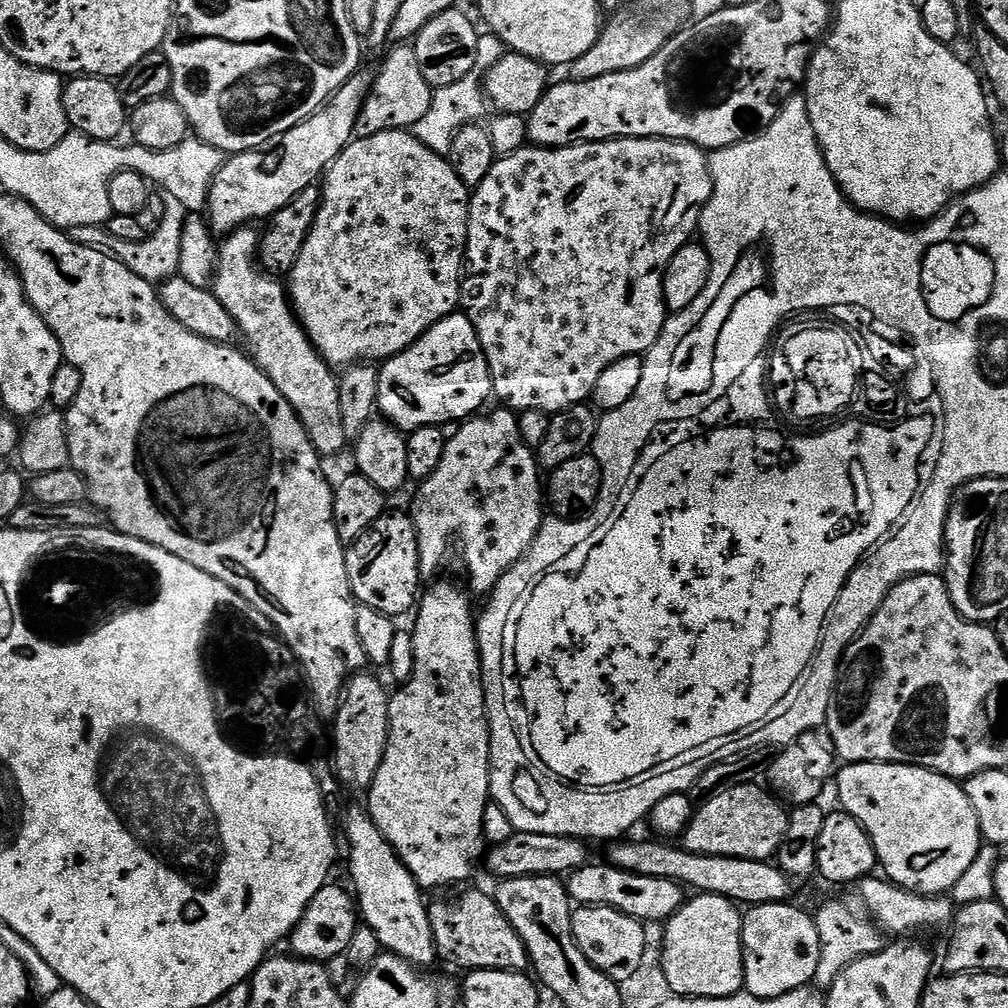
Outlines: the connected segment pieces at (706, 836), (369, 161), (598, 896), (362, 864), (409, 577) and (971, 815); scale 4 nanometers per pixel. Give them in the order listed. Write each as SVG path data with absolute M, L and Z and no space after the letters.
M759 783L738 786L718 794L718 798L704 800L682 833L682 847L698 854L771 861L784 845L790 812L767 787L760 787L764 786Z
M399 128L398 130L386 130L382 134L374 134L370 138L356 138L352 143L346 146L346 150L342 150L342 154L333 164L328 167L328 171L322 180L322 191L324 197L320 203L318 210L318 218L314 220L314 226L310 230L310 234L306 238L306 242L302 246L302 254L298 254L298 262L294 262L290 273L292 279L292 288L290 284L290 303L300 321L304 325L304 330L308 337L312 340L312 345L320 351L326 363L330 366L351 366L361 362L383 362L389 360L392 356L397 356L399 352L405 352L414 342L418 342L418 338L426 335L430 329L442 322L448 316L453 315L461 307L462 304L462 277L466 271L466 249L468 247L468 201L470 199L470 188L462 182L462 178L453 168L451 159L448 156L439 156L434 150L430 150L426 146L422 146L422 142L417 138L415 131Z
M589 862L567 877L566 887L569 897L577 905L602 904L625 912L641 922L649 922L648 920L667 922L686 902L685 889L674 880L646 878L642 874L614 868L611 863L603 863Z
M363 807L347 813L348 868L352 871L354 895L363 923L378 934L381 949L393 956L401 956L413 965L432 964L438 960L436 939L428 917L429 905L424 904L425 893L399 854L390 846L382 830Z
M385 511L357 540L347 545L346 555L352 594L360 604L393 618L401 618L408 611L409 615L417 607L422 592L420 554L416 527L407 511Z
M849 764L839 769L834 784L840 787L840 804L867 829L876 846L879 867L893 884L899 884L921 896L938 896L951 893L962 874L981 855L982 833L967 787L950 776L920 768L916 764Z

